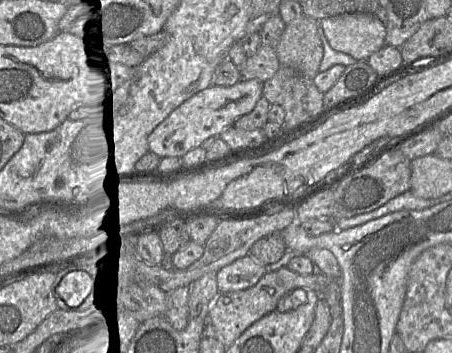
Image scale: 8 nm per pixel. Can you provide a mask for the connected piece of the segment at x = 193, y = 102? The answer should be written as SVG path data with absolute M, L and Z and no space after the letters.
M241 79L232 86L211 85L198 92L173 110L148 136L149 151L165 157L183 157L190 150L200 147L211 136L219 137L226 129L234 126L237 119L250 113L262 97L263 83L256 79Z

